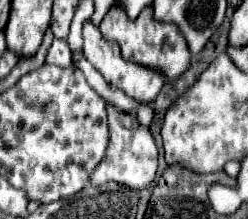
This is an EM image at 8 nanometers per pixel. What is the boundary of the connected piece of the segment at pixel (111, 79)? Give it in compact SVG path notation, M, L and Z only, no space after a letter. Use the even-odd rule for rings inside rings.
M89 20L83 26L83 52L85 52L85 58L103 74L107 84L123 90L129 98L137 100L139 104L151 104L157 98L157 94L159 94L159 90L165 82L165 76L161 76L159 72L153 72L151 68L141 68L137 64L131 64L131 62L123 60L117 44L111 44L111 42L103 40L99 28L95 28Z

